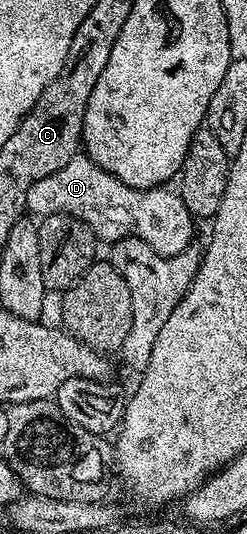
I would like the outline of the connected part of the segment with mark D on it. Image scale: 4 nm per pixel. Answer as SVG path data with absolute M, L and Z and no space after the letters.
M79 155L73 157L60 171L52 171L52 175L44 175L44 179L36 179L32 187L28 187L26 208L35 218L51 217L63 213L82 221L94 233L95 238L106 240L106 243L122 241L126 237L138 237L148 243L161 257L174 257L178 253L191 248L194 237L195 218L188 211L181 196L173 188L159 187L157 189L137 189L120 183L108 171L104 171L90 157Z

